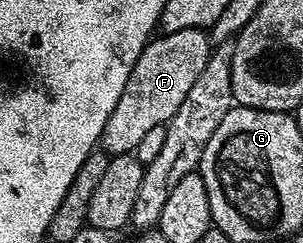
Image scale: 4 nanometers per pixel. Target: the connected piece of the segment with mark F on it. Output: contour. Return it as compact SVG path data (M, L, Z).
M192 28L184 31L174 31L163 34L163 39L159 37L151 38L145 50L142 51L140 58L134 66L134 74L130 77L130 84L126 86L126 91L122 97L110 121L106 127L102 128L101 146L108 156L129 155L137 152L140 141L144 141L146 134L151 129L169 124L170 119L184 105L184 99L188 93L192 93L192 85L202 76L212 54L211 36L202 29Z

